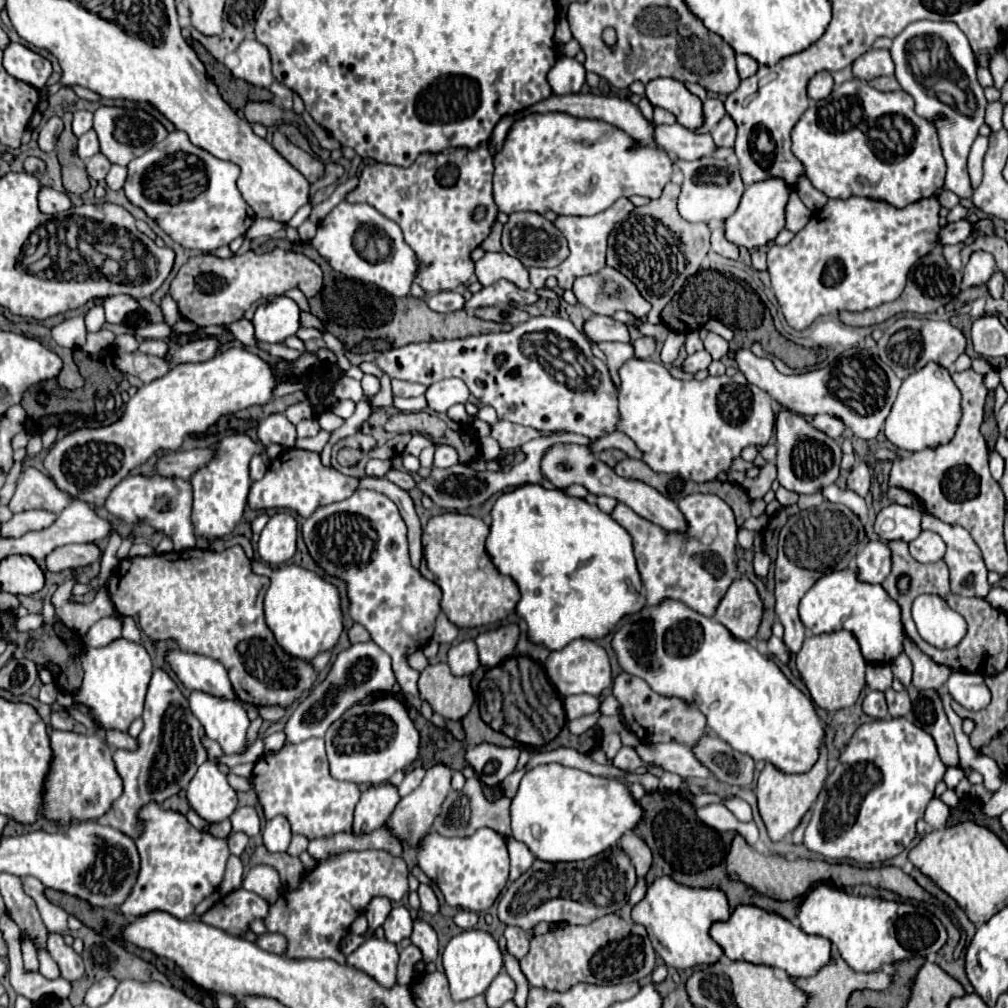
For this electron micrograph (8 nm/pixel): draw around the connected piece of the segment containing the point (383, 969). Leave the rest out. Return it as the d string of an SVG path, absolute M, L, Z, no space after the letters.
M366 940L350 956L348 964L370 974L378 984L390 988L396 984L398 950L388 940Z

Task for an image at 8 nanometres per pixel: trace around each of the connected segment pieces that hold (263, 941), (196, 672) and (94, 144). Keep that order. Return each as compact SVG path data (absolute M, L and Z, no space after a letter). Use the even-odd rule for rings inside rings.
M262 934L262 936L258 936L258 942L256 944L262 950L274 952L274 954L284 954L284 950L288 948L288 942L284 942L284 936L282 934Z
M174 648L166 654L166 664L188 690L202 690L214 696L236 698L224 666L208 656Z
M88 130L84 136L78 138L78 150L76 150L76 152L78 152L78 156L80 156L82 160L88 160L88 158L92 158L94 154L100 152L98 136L96 136L94 130Z

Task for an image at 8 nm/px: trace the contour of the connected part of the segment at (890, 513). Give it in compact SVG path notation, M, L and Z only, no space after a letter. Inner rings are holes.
M888 504L876 516L874 530L882 540L902 540L912 542L920 534L922 512L916 508L906 508L900 504Z

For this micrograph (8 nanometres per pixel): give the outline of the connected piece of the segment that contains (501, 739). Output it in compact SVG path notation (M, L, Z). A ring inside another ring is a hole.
M474 704L474 708L470 710L470 714L462 720L464 730L466 730L466 746L478 746L478 744L494 744L494 746L502 746L502 748L510 748L510 746L518 746L516 740L508 738L502 732L494 732L482 718L480 718L480 710Z

